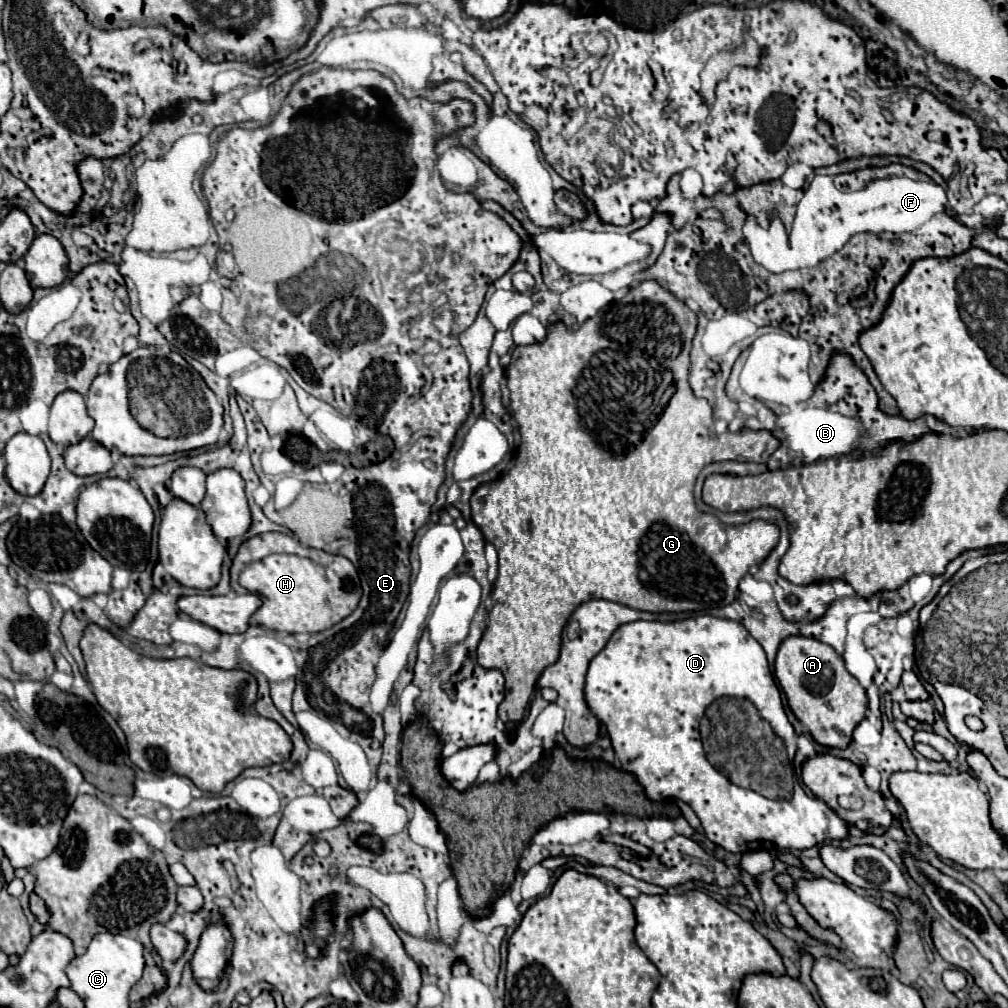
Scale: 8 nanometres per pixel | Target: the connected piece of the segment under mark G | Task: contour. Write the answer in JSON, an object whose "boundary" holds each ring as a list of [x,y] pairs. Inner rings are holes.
{"boundary":[[[645,280],[639,286],[633,286],[621,302],[613,302],[599,310],[595,318],[589,318],[577,330],[571,330],[561,320],[553,322],[547,328],[547,338],[529,346],[515,346],[511,352],[511,364],[507,368],[507,386],[511,392],[509,410],[519,424],[521,442],[517,448],[515,466],[497,480],[481,484],[471,496],[471,514],[473,522],[483,532],[485,540],[491,542],[499,552],[499,574],[493,584],[493,600],[497,600],[489,612],[489,624],[483,632],[483,638],[477,648],[477,662],[483,668],[497,668],[505,676],[507,694],[501,702],[501,720],[519,720],[529,704],[535,682],[541,672],[555,664],[561,650],[561,632],[567,624],[567,618],[573,610],[591,598],[603,598],[619,602],[637,610],[647,612],[707,612],[709,608],[727,606],[737,596],[739,580],[759,564],[779,542],[779,526],[767,520],[751,520],[741,526],[723,524],[713,514],[704,513],[697,508],[693,498],[693,484],[705,464],[713,462],[713,450],[717,448],[719,434],[715,432],[713,410],[705,398],[695,398],[689,384],[689,352],[691,342],[697,332],[695,312],[675,294],[663,290],[659,282]]]}

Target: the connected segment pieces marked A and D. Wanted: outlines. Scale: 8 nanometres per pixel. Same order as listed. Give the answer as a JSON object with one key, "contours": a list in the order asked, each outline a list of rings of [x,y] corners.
{"contours":[[[[805,636],[785,638],[777,652],[775,678],[793,714],[809,730],[815,742],[833,748],[845,748],[851,742],[853,728],[865,716],[867,694],[859,680],[845,670],[843,658],[831,646]]],[[[709,614],[691,616],[675,622],[627,622],[615,630],[607,646],[591,660],[585,682],[587,704],[597,716],[597,720],[607,726],[609,738],[613,742],[623,770],[633,772],[637,776],[637,780],[645,788],[645,794],[651,800],[663,800],[669,796],[687,802],[699,816],[705,836],[717,846],[729,852],[775,848],[803,850],[817,846],[825,840],[845,838],[847,824],[825,802],[807,796],[799,782],[795,782],[793,796],[789,800],[769,800],[753,790],[735,786],[709,764],[701,746],[699,722],[705,714],[705,708],[721,696],[751,700],[759,714],[771,724],[773,732],[785,742],[789,761],[793,761],[797,751],[795,730],[787,720],[781,690],[775,684],[775,678],[769,670],[763,646],[747,632],[747,628],[741,622]]]]}

